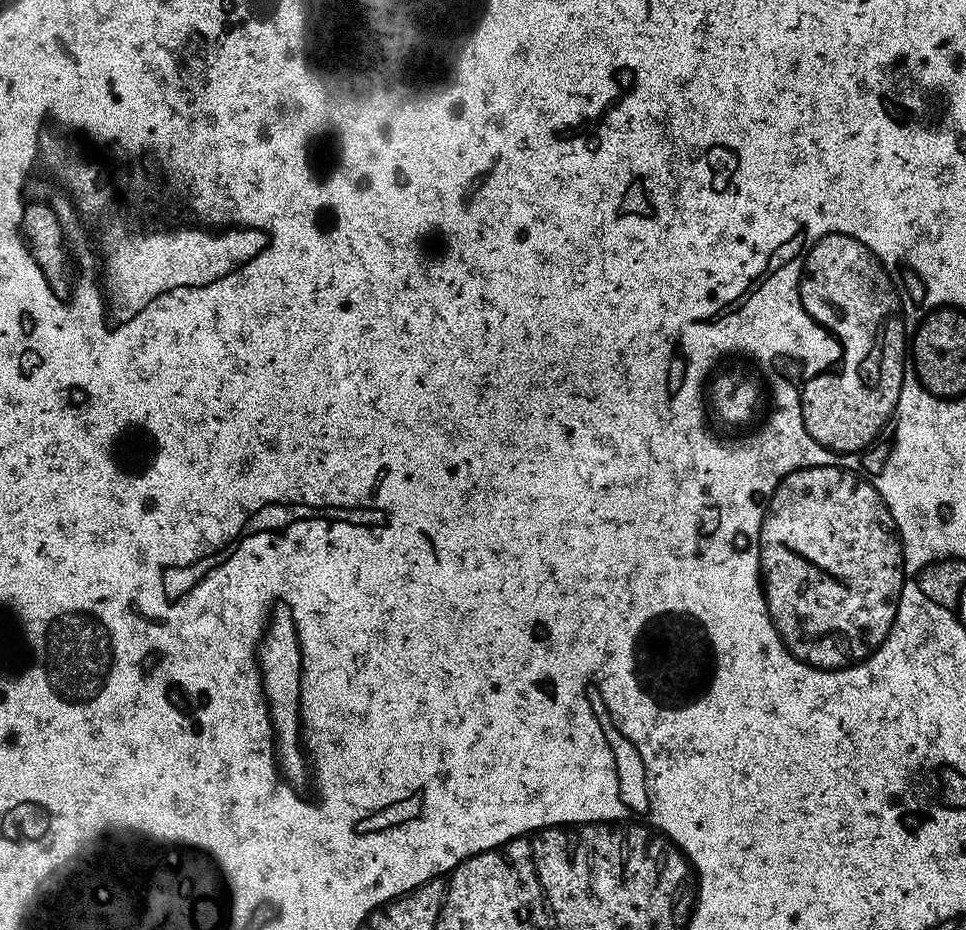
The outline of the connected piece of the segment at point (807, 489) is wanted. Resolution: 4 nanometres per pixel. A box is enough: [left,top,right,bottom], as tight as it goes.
[760,464,904,668]

